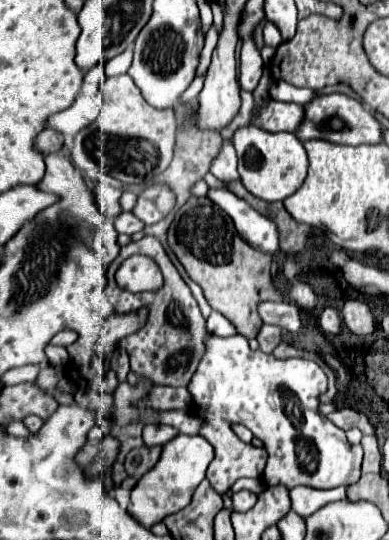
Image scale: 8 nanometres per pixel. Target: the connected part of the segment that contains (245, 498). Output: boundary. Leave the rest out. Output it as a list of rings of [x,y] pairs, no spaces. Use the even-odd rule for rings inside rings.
[[[251,491],[233,493],[233,511],[249,511],[257,503],[257,495]]]

